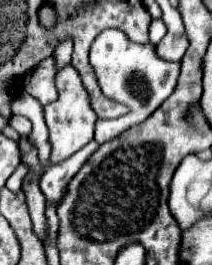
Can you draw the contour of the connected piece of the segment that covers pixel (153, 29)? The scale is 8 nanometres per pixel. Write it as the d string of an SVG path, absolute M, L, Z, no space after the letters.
M153 19L151 27L149 27L149 41L151 41L151 45L157 45L165 37L165 33L167 33L165 21L163 19Z

